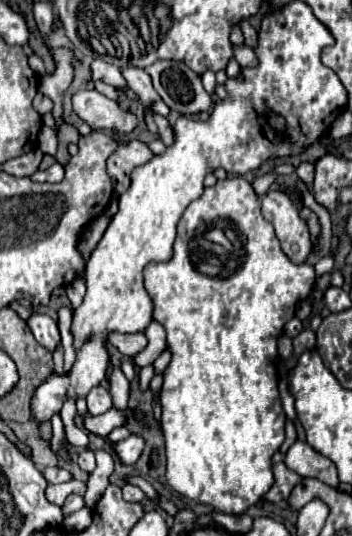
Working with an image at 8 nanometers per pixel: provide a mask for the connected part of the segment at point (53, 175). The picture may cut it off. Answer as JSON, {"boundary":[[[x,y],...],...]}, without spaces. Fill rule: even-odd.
{"boundary":[[[54,163],[52,167],[44,169],[44,171],[36,171],[30,179],[34,181],[48,181],[48,183],[58,183],[64,179],[64,169],[60,163]]]}

